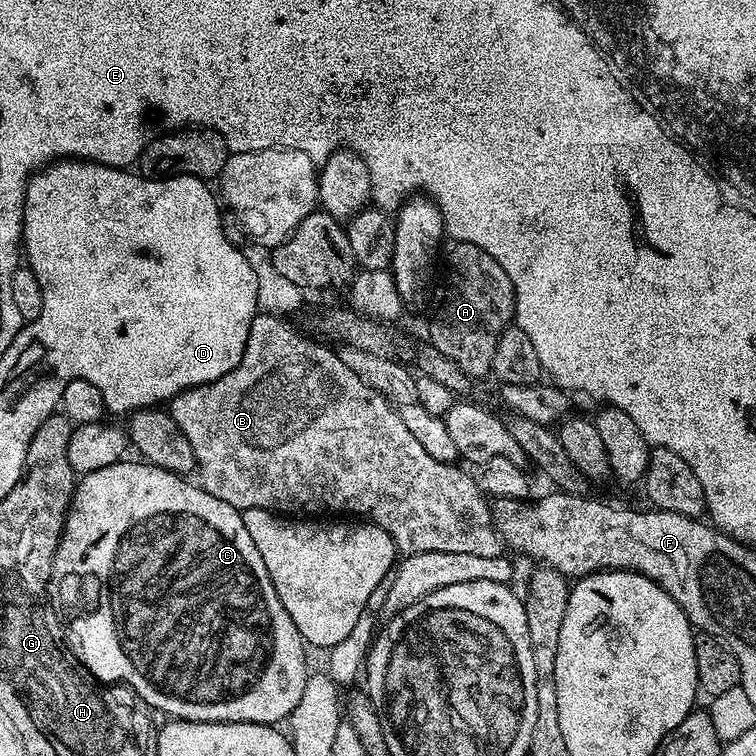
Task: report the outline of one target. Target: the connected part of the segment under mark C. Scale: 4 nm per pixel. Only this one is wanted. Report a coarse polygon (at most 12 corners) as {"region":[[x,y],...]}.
{"region":[[79,477],[54,596],[97,681],[234,722],[306,648],[241,509]]}

